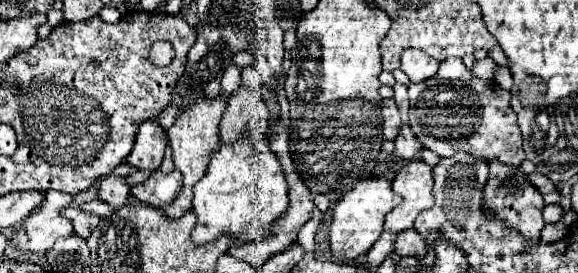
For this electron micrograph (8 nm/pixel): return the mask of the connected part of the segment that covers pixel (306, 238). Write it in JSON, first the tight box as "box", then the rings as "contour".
{"box":[299,210,323,254],"contour":[[[315,210],[313,222],[309,222],[309,224],[305,224],[305,226],[301,228],[299,244],[301,244],[301,248],[303,248],[307,254],[311,254],[311,252],[313,252],[313,236],[315,236],[315,232],[317,232],[317,226],[319,226],[321,218],[323,218],[323,214],[321,214],[319,210]]]}

